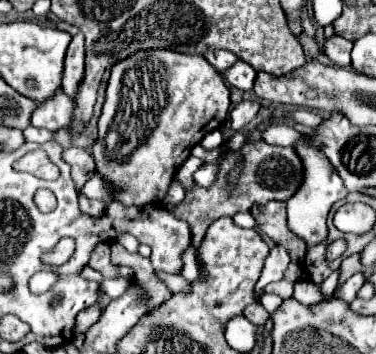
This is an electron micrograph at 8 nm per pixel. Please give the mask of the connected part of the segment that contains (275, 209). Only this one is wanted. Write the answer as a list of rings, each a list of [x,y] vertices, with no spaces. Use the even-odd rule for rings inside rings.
[[[270,200],[266,204],[258,204],[250,208],[250,214],[256,218],[258,228],[276,244],[284,246],[290,252],[292,262],[300,262],[306,252],[306,244],[302,238],[290,232],[286,224],[286,204],[280,200]]]

